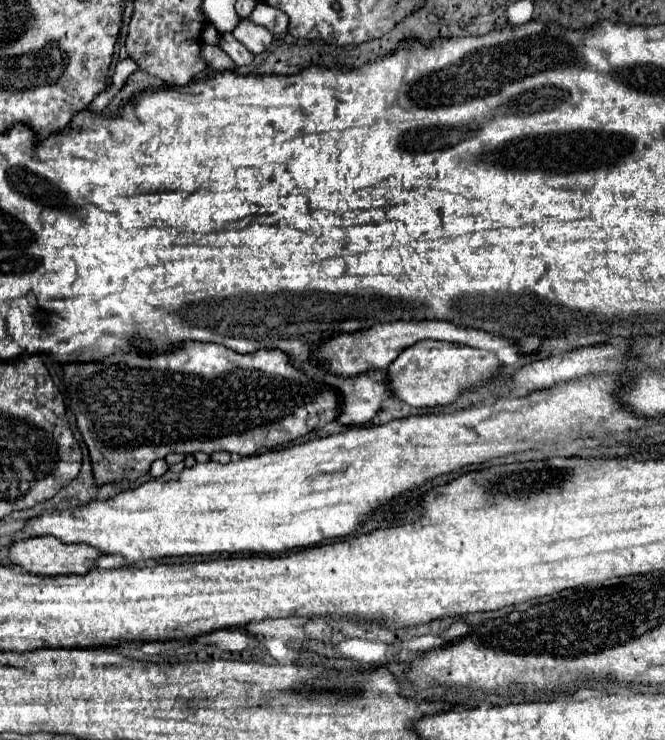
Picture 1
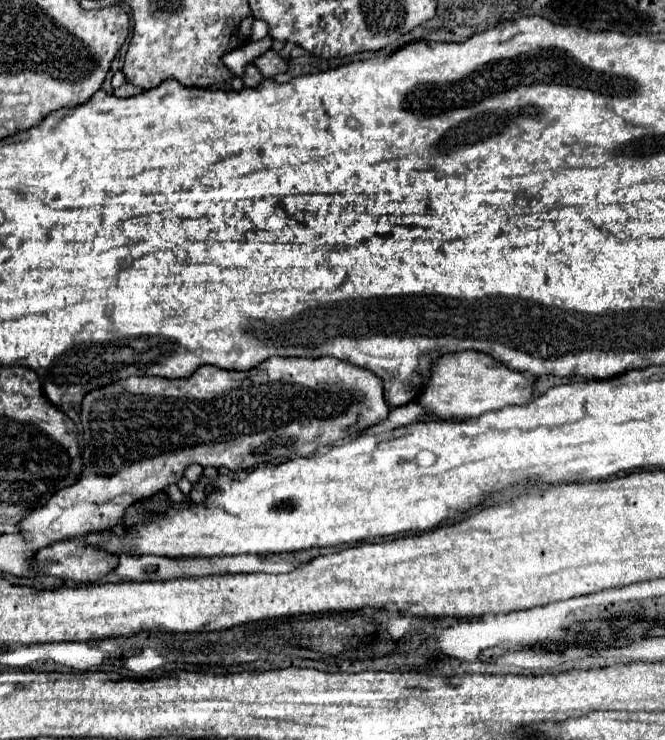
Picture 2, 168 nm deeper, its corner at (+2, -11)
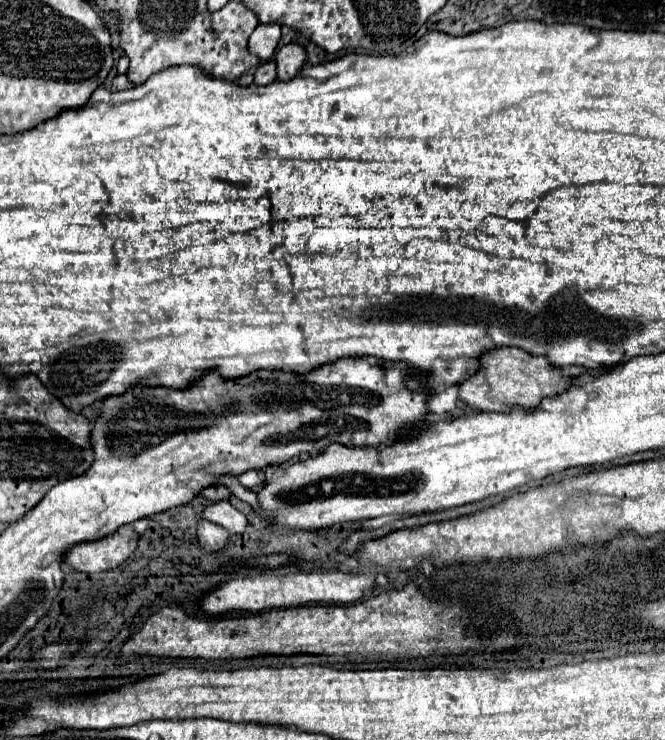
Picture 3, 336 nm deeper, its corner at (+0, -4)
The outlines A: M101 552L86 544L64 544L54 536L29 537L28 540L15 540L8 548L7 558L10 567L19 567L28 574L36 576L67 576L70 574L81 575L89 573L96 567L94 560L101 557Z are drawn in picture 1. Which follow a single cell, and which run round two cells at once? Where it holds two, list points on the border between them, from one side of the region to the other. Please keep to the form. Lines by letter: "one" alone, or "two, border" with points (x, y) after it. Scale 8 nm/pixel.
A: one

